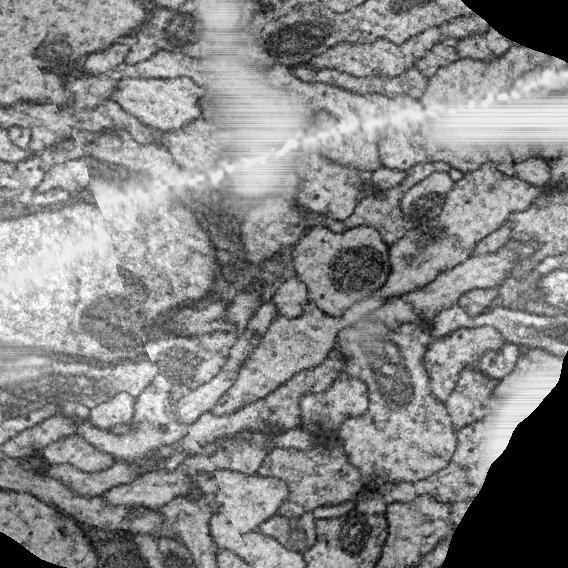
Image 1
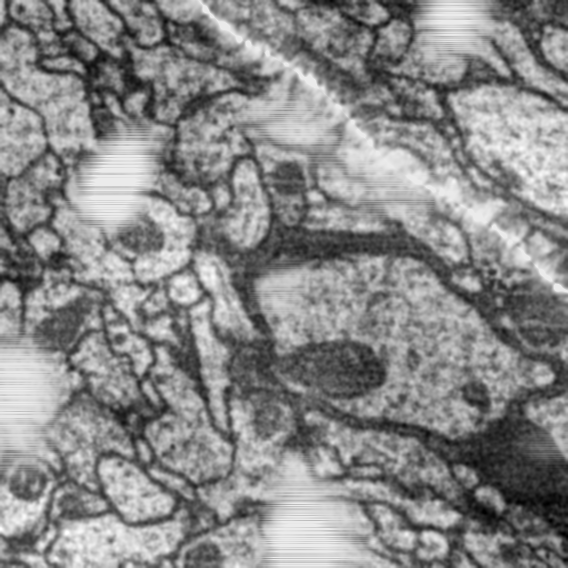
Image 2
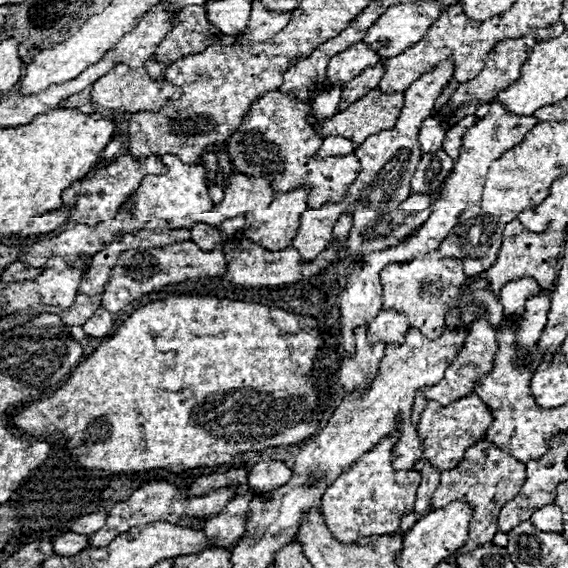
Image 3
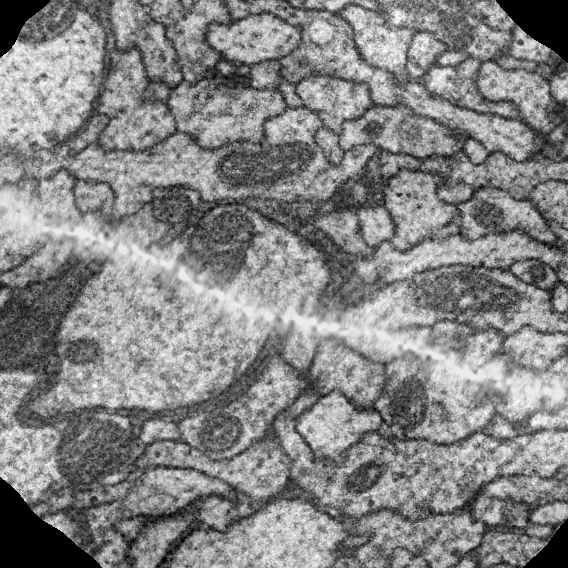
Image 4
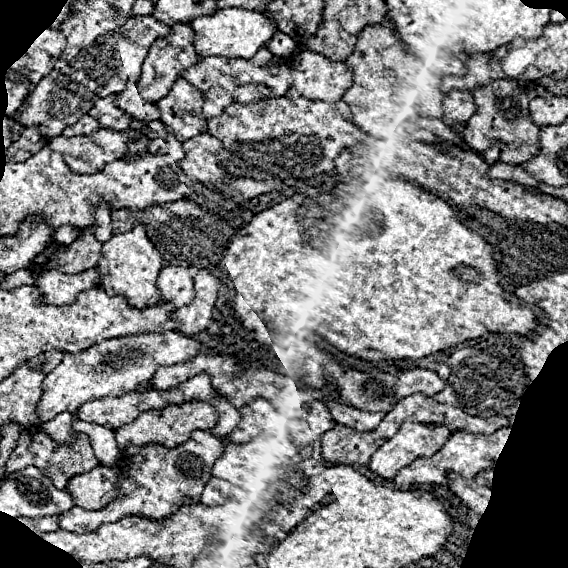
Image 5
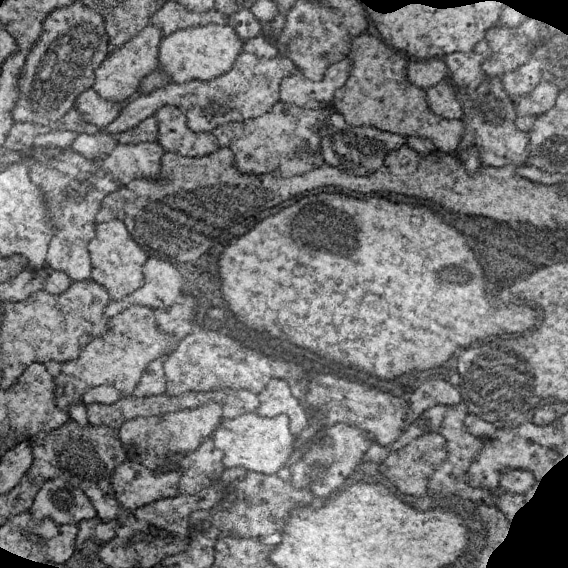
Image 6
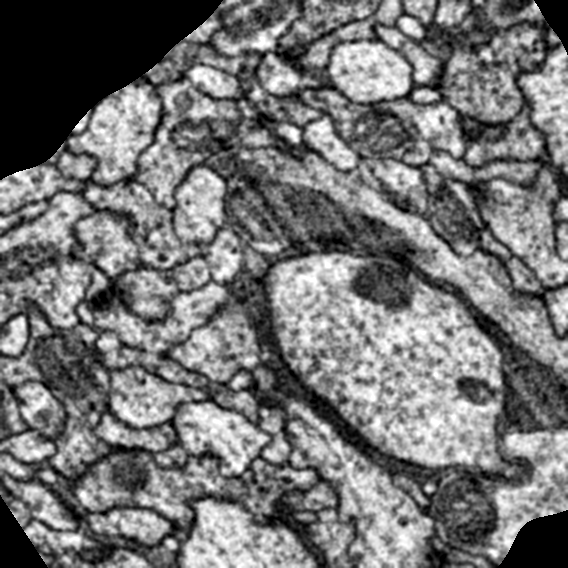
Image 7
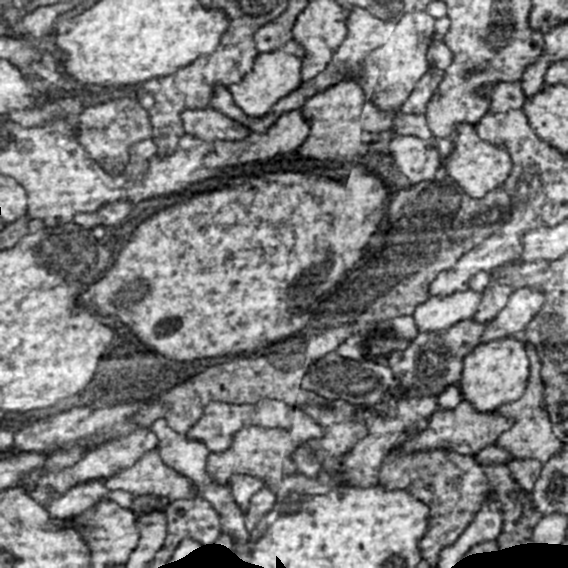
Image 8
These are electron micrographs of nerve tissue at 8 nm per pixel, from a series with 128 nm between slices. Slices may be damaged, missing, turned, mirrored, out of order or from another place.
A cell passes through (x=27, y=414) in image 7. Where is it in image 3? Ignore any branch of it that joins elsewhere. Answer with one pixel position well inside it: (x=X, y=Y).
(x=403, y=25)

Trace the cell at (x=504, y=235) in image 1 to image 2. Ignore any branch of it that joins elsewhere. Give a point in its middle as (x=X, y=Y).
(x=25, y=204)

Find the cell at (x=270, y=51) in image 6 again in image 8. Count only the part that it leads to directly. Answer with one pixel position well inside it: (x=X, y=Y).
(x=451, y=397)

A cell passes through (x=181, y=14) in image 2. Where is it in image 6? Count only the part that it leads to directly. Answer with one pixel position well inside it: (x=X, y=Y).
(x=134, y=484)

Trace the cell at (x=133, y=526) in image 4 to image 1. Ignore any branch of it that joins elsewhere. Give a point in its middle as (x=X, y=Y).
(x=21, y=137)

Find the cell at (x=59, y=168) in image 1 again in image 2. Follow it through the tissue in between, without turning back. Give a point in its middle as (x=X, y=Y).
(x=442, y=239)

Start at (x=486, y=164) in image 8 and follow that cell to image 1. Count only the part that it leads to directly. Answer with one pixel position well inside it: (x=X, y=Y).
(x=339, y=270)

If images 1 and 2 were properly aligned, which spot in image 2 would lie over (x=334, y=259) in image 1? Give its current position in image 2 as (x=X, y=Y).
(x=171, y=240)

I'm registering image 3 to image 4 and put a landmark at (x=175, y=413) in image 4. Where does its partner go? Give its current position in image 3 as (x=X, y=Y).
(x=125, y=313)

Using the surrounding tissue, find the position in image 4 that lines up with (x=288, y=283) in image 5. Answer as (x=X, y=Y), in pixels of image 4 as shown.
(x=277, y=299)

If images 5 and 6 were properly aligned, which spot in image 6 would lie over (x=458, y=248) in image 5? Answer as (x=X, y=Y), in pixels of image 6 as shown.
(x=458, y=252)

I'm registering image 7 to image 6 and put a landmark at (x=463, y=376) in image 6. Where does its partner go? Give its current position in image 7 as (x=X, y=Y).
(x=444, y=490)

